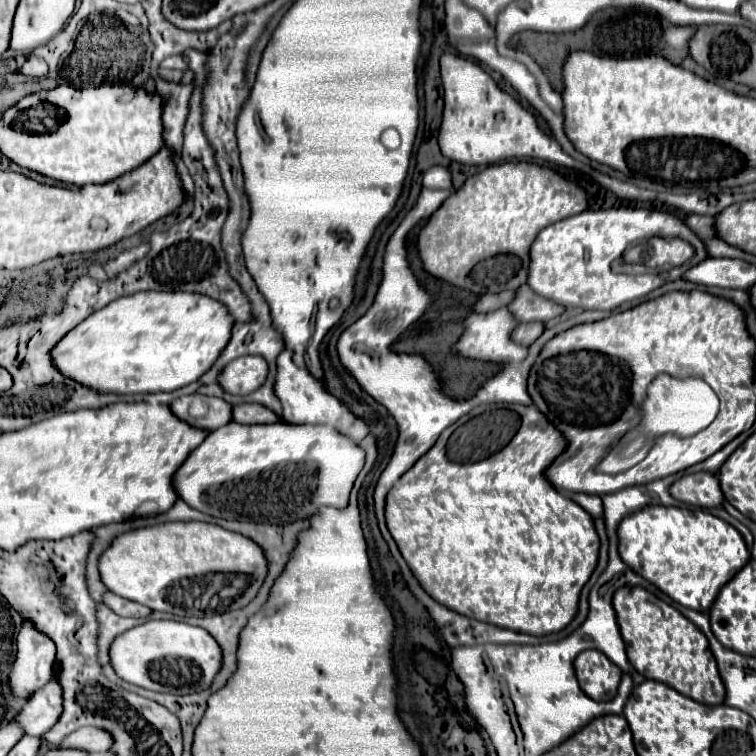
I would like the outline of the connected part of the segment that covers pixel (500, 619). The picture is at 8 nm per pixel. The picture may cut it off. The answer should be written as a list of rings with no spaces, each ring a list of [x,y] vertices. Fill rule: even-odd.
[[[522,406],[518,412],[522,412],[522,428],[518,428],[506,448],[494,452],[490,460],[480,458],[472,438],[466,438],[466,434],[460,438],[460,428],[464,426],[458,424],[452,432],[448,450],[444,432],[434,448],[396,480],[386,496],[384,514],[388,532],[396,540],[402,558],[434,600],[474,620],[542,636],[560,632],[576,616],[580,590],[596,568],[598,534],[588,512],[552,488],[544,476],[554,456],[566,448],[564,436],[534,406]],[[446,452],[454,462],[464,464],[450,464]]]

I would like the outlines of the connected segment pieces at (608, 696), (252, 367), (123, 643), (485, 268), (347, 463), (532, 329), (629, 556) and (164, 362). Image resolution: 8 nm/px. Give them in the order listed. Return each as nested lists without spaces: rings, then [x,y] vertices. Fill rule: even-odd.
[[[584,650],[574,660],[580,688],[592,700],[612,700],[618,692],[622,672],[598,650]]]
[[[242,356],[226,364],[218,374],[218,384],[228,394],[246,396],[264,384],[266,374],[268,366],[260,356]]]
[[[148,620],[118,634],[110,644],[110,664],[124,682],[170,694],[206,690],[220,670],[220,656],[222,650],[208,632],[174,620]]]
[[[504,162],[488,166],[484,172],[470,176],[462,188],[450,194],[442,202],[442,206],[428,218],[428,222],[420,228],[416,248],[422,260],[422,268],[430,276],[446,280],[458,288],[470,290],[472,294],[516,290],[526,282],[528,250],[536,234],[562,218],[580,214],[582,210],[586,210],[586,206],[586,192],[578,184],[564,180],[550,168],[536,166],[530,162]]]
[[[224,424],[212,430],[206,440],[190,452],[190,456],[172,476],[174,490],[190,506],[204,514],[228,520],[250,520],[268,524],[286,524],[298,518],[310,518],[320,506],[344,508],[352,484],[362,470],[364,450],[352,440],[346,440],[340,432],[330,426],[308,426],[308,424]]]
[[[520,322],[514,332],[510,334],[510,338],[516,342],[516,344],[522,344],[522,346],[528,346],[532,344],[540,334],[542,334],[542,322]]]
[[[644,506],[630,516],[626,516],[618,524],[618,554],[622,556],[622,562],[628,564],[634,572],[656,584],[662,592],[666,592],[674,602],[692,608],[708,612],[714,604],[720,588],[734,576],[748,560],[750,552],[736,528],[726,524],[724,520],[702,512],[702,510],[688,510],[688,508],[676,508],[676,506]]]
[[[136,292],[122,296],[92,312],[82,324],[72,328],[54,348],[54,366],[62,376],[94,388],[94,392],[110,394],[150,394],[150,392],[172,392],[190,382],[196,382],[220,356],[230,340],[232,316],[224,304],[192,292]]]

